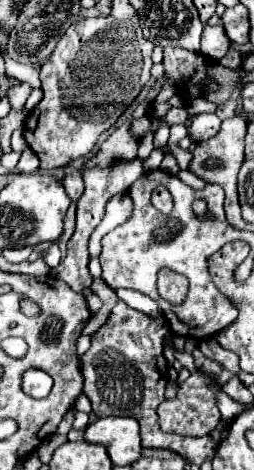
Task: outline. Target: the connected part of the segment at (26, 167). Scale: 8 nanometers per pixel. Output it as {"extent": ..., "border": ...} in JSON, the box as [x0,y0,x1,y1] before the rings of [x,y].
{"extent":[16,147,39,173],"border":[[[26,147],[26,149],[22,151],[16,167],[18,173],[36,173],[39,169],[39,164],[37,155],[29,147]]]}

